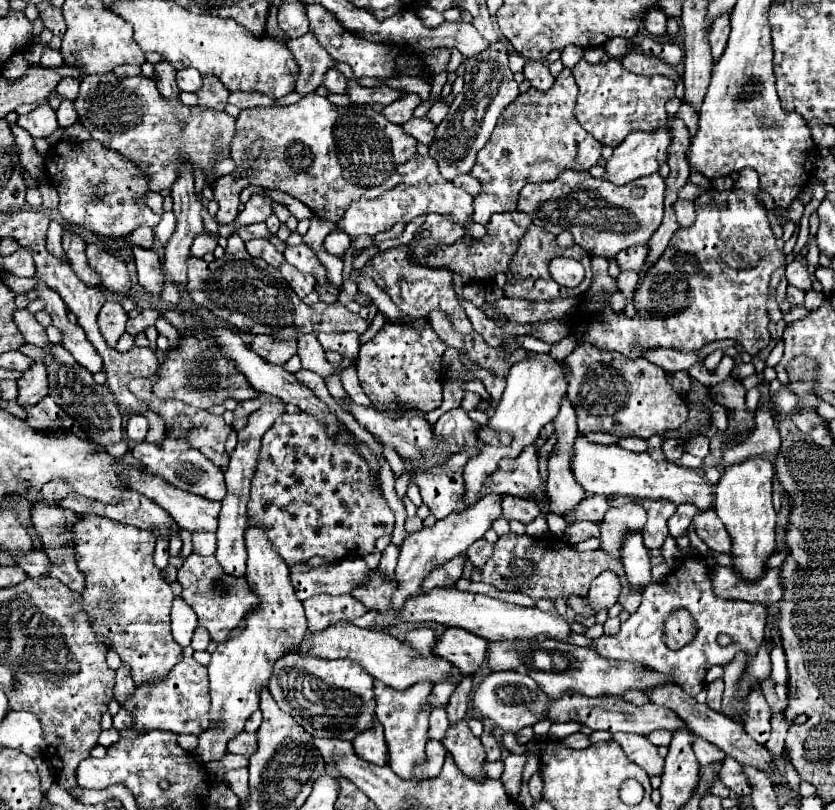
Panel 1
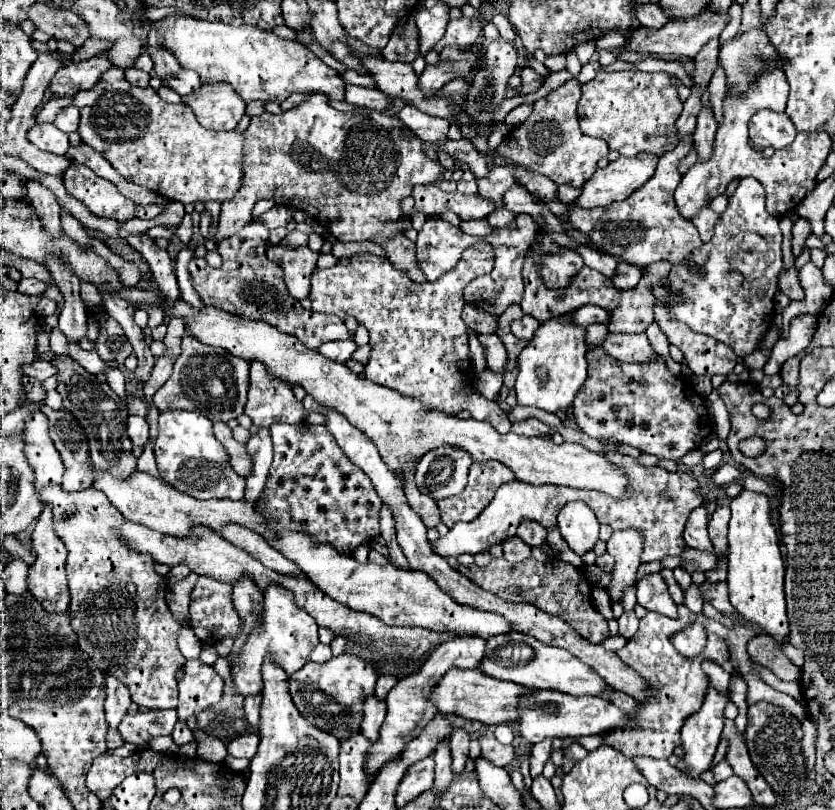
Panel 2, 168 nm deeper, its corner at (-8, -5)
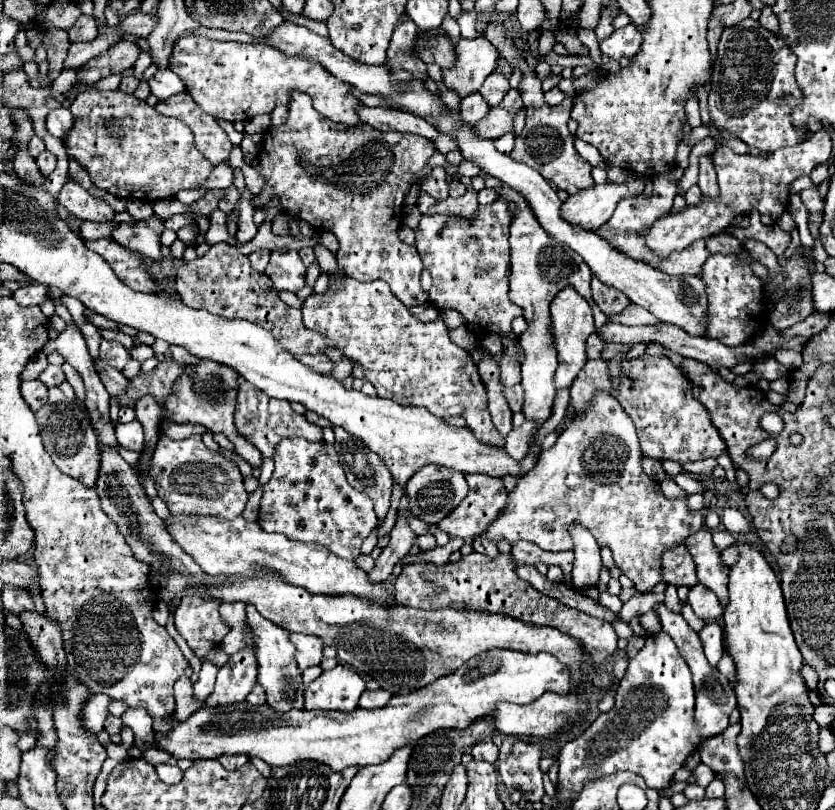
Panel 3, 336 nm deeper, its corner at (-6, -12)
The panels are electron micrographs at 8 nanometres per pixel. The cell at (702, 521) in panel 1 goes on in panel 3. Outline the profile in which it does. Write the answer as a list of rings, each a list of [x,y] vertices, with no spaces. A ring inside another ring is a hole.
[[[713,530],[713,542],[715,542],[715,546],[719,550],[725,550],[735,542],[735,536],[731,532],[727,532],[727,530]]]

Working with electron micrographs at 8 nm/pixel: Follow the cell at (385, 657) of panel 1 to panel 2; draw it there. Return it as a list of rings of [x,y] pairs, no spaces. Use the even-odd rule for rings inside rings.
[[[449,669],[429,693],[429,701],[437,705],[441,713],[459,715],[469,721],[481,721],[485,725],[511,723],[517,719],[517,697],[525,693],[525,687],[509,681],[487,677],[479,669]]]

